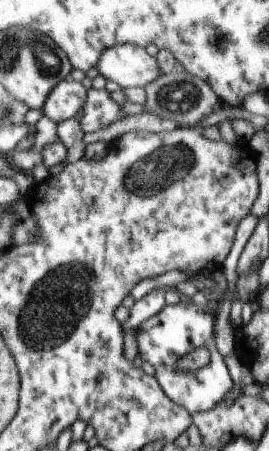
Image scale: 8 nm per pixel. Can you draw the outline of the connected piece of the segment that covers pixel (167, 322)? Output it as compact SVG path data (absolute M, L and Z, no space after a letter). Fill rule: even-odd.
M181 298L176 305L164 305L152 319L148 319L137 329L136 342L140 359L152 365L154 377L160 382L170 401L182 406L182 409L191 414L208 411L220 404L233 385L222 360L223 356L216 351L214 324L215 319L203 307L193 304L187 298ZM196 347L208 349L208 365L194 373L178 371L178 359Z

